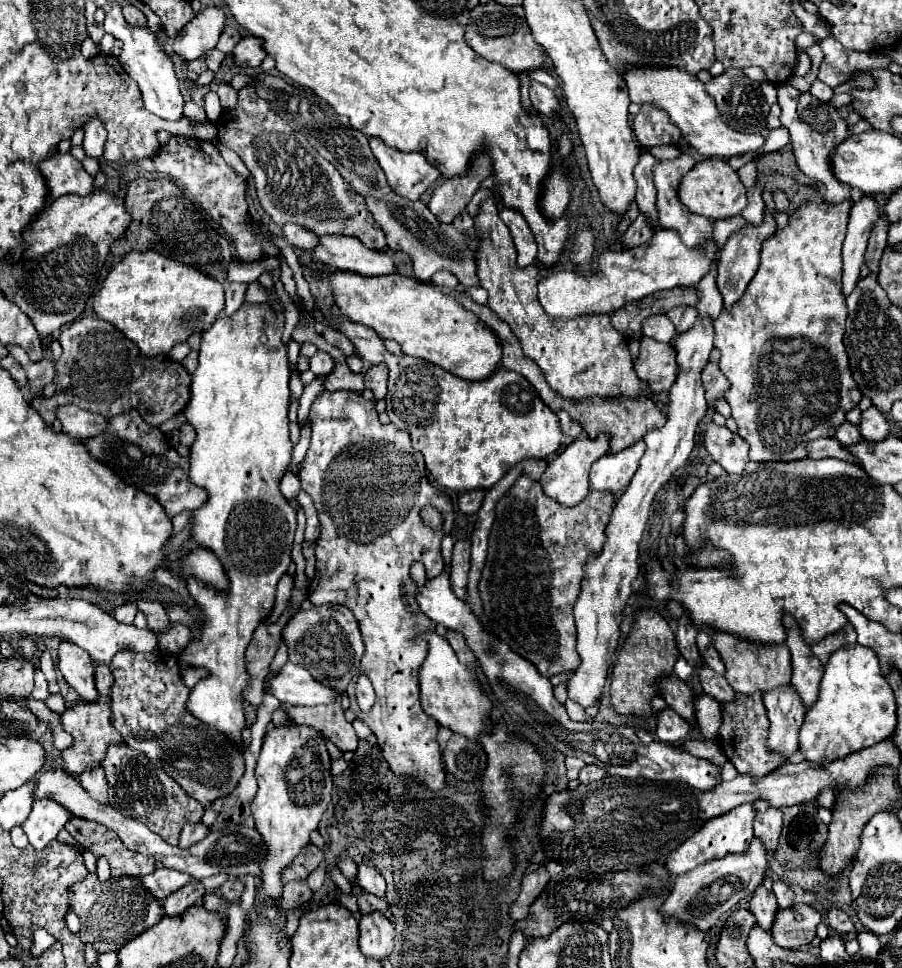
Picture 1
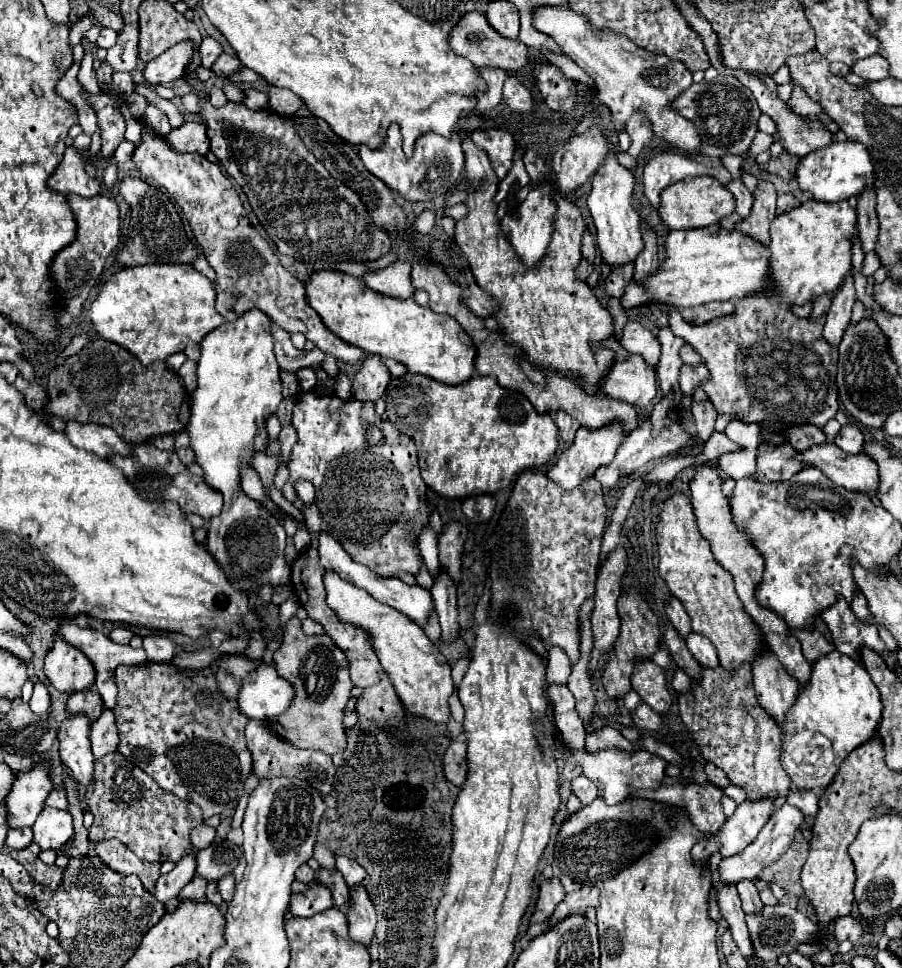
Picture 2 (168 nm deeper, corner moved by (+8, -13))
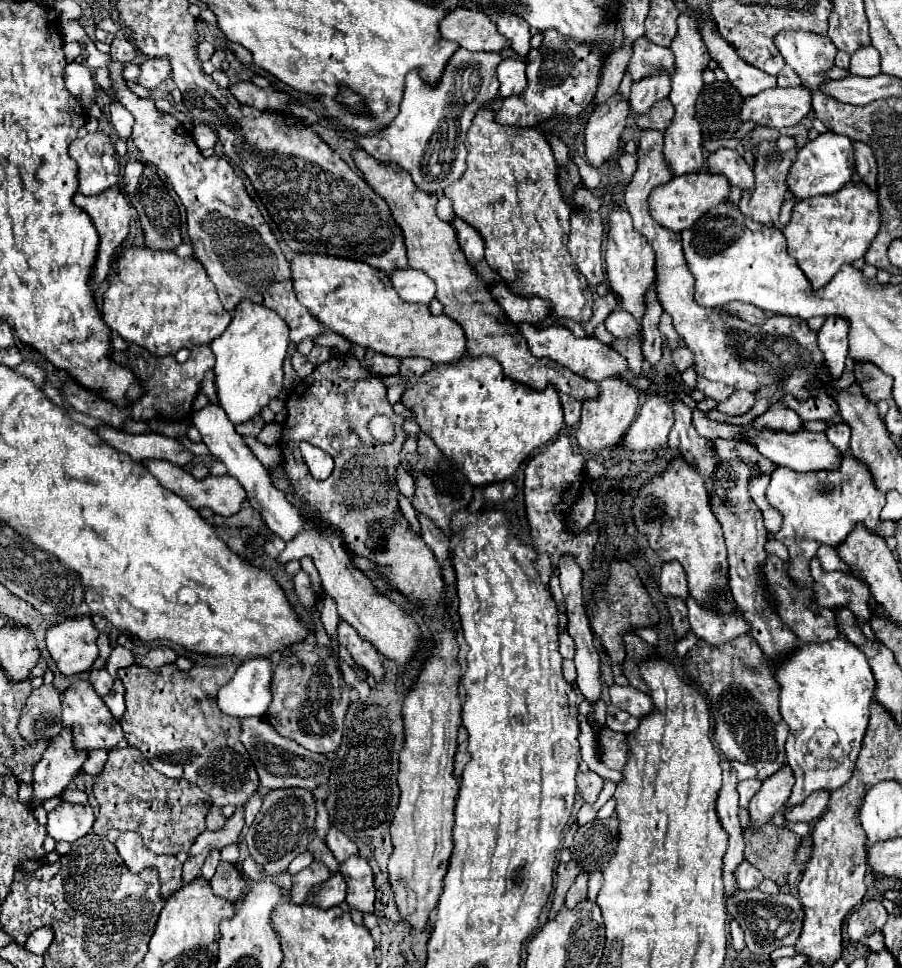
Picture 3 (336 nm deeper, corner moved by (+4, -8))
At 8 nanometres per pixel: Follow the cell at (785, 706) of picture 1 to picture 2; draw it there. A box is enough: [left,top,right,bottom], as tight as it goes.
[753,648,799,724]

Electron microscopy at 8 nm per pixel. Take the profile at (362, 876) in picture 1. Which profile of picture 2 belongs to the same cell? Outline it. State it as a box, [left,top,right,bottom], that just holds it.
[335,854,365,886]

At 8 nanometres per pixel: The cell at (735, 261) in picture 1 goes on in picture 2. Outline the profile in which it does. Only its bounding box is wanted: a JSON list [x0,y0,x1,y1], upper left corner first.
[737,180,777,246]

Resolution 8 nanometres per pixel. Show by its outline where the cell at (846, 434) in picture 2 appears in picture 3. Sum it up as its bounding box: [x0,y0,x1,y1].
[827,421,851,453]

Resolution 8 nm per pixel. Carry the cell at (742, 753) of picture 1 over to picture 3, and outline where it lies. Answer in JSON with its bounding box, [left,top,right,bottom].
[685,635,787,779]

